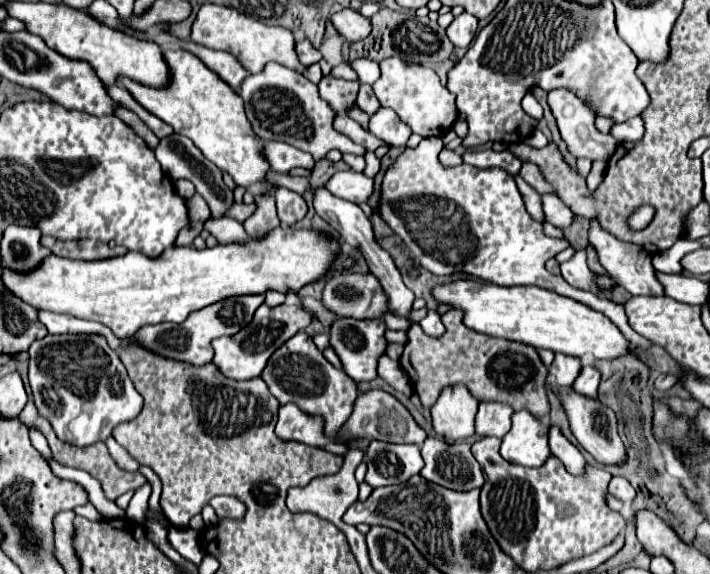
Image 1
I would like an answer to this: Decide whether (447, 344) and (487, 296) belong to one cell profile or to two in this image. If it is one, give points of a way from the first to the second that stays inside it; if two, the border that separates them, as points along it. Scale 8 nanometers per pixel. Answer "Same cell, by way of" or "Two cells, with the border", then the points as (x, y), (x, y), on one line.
Two cells, with the border (452, 309), (463, 310), (465, 326), (477, 332), (497, 338), (504, 338), (505, 340), (522, 342), (537, 349)

